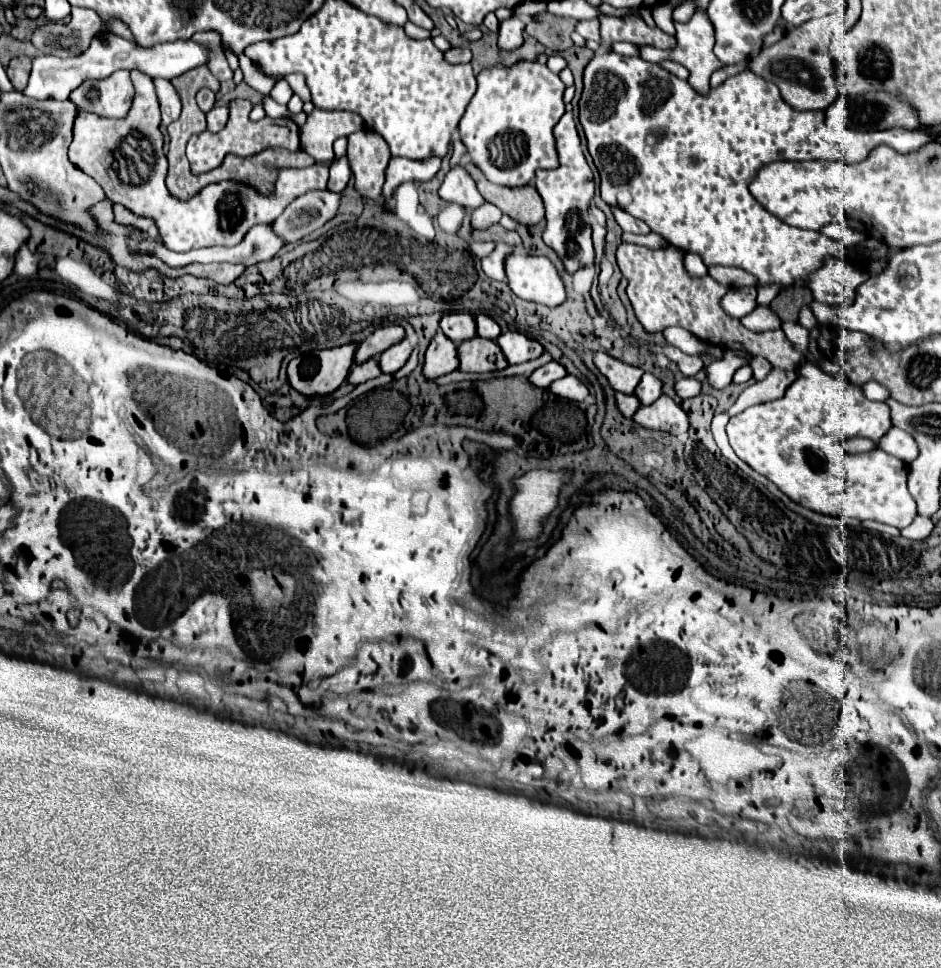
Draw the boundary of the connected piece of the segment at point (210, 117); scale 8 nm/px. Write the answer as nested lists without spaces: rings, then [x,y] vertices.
[[[214,106],[214,108],[212,108],[206,114],[206,120],[208,122],[208,130],[210,130],[210,132],[218,132],[218,130],[222,130],[222,128],[226,126],[228,117],[229,117],[228,107]]]

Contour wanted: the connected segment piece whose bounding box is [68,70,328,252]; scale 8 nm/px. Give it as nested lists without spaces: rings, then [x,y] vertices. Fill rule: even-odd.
[[[134,70],[132,84],[136,88],[136,96],[126,118],[102,118],[96,116],[94,112],[78,110],[78,118],[74,120],[74,138],[68,148],[68,156],[72,164],[76,164],[86,174],[90,174],[104,188],[106,198],[126,206],[138,216],[154,218],[166,248],[174,252],[186,252],[204,246],[234,246],[244,238],[244,234],[254,224],[270,224],[272,220],[276,220],[294,198],[310,190],[326,188],[328,166],[314,164],[310,168],[280,168],[280,176],[276,178],[276,186],[270,196],[260,194],[258,190],[254,190],[244,182],[210,184],[204,186],[198,194],[194,194],[188,200],[170,196],[166,188],[168,160],[166,160],[164,139],[160,131],[161,113],[156,88],[154,88],[154,78],[142,74],[140,70]],[[132,130],[134,130],[134,138],[124,138],[132,134]],[[146,138],[152,140],[153,146],[150,146],[150,142],[146,142]]]

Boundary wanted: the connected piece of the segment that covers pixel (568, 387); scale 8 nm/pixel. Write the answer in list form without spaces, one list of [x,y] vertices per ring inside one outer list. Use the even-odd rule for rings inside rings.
[[[566,374],[558,382],[554,382],[550,386],[550,392],[556,394],[556,396],[560,396],[560,398],[574,400],[574,402],[582,402],[590,394],[588,386],[578,376],[572,376],[572,374]]]

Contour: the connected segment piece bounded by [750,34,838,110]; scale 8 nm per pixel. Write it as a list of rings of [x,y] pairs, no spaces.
[[[788,34],[780,42],[776,42],[774,46],[770,46],[770,50],[762,50],[754,58],[754,62],[750,64],[750,70],[754,74],[766,78],[766,80],[772,80],[780,88],[786,102],[796,110],[828,108],[838,96],[838,78],[834,78],[834,60],[826,52],[822,56],[822,50],[810,52],[812,58],[808,58],[808,60],[802,58],[802,54],[806,54],[806,52],[802,52],[798,48],[796,48],[796,54],[794,54],[792,34]]]

